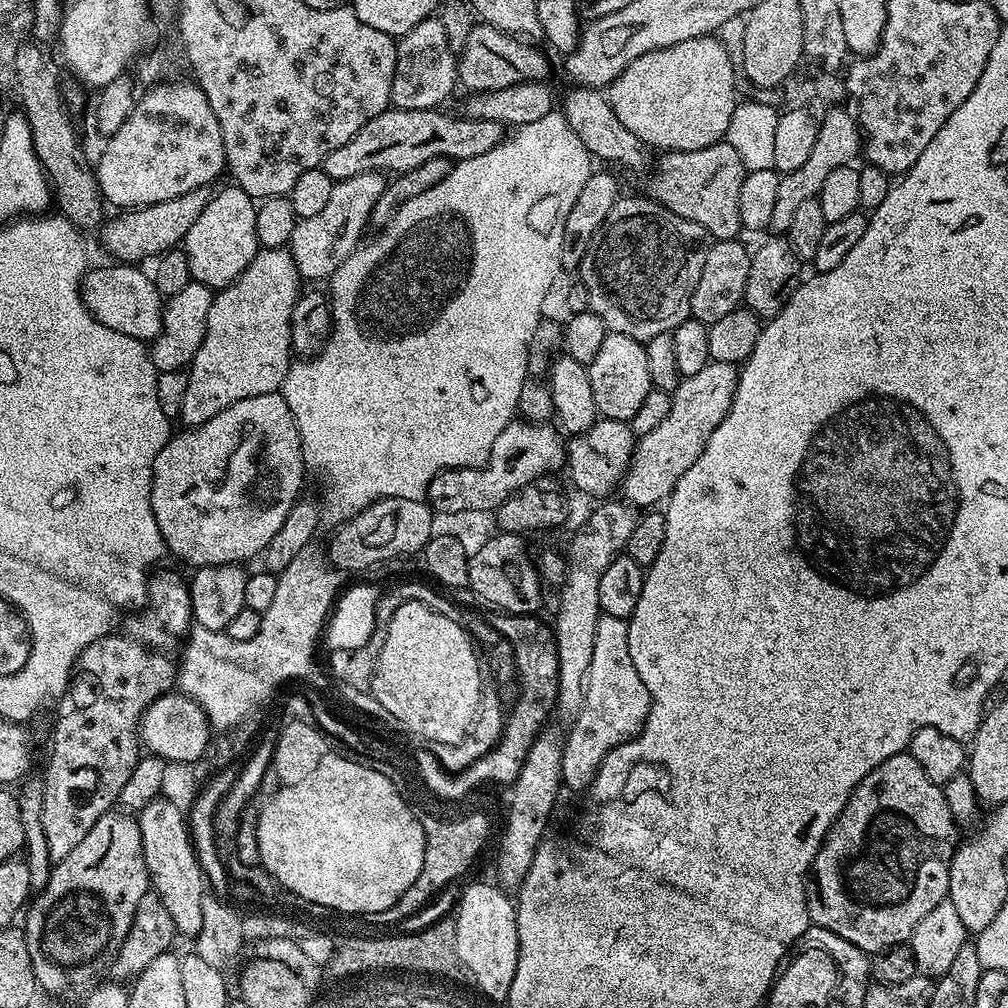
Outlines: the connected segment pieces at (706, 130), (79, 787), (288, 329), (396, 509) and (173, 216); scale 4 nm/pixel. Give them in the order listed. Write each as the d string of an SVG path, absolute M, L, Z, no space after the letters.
M677 46L642 54L642 58L634 58L606 89L610 106L614 114L618 114L618 122L649 149L660 148L664 152L702 150L725 139L738 103L738 72L733 57L732 60L728 56L721 58L720 80L712 80L711 74L696 64L692 50L688 46Z
M176 572L151 573L148 581L147 603L123 621L121 630L113 630L101 640L90 642L76 659L68 691L55 705L56 725L52 728L52 753L48 756L48 769L42 773L44 801L42 802L42 827L46 834L47 849L53 862L59 862L90 834L94 822L113 811L119 801L123 786L130 782L131 772L142 757L139 726L144 712L166 692L173 691L178 680L178 656L172 651L181 647L193 627L192 603L188 593L188 580Z
M287 247L260 248L250 266L242 270L236 283L228 284L213 295L202 346L198 346L198 354L186 369L186 399L182 401L179 419L185 420L183 423L187 427L197 428L202 422L214 418L214 414L222 414L226 406L242 402L242 398L254 398L258 394L270 394L283 389L290 361L294 356L292 311L302 295L300 284L302 285L300 271L296 269L292 253Z
M375 500L369 508L363 508L358 515L350 517L337 527L340 529L328 540L327 555L341 573L347 574L360 572L379 560L392 560L395 556L408 556L411 552L423 553L426 542L434 535L432 519L434 513L424 500Z
M211 187L190 190L190 194L182 194L173 200L158 202L157 204L145 204L142 208L121 211L120 216L113 220L105 219L104 248L109 252L109 257L120 262L144 262L159 257L161 254L175 249L184 239L184 235L194 226L198 214L206 210L214 195Z

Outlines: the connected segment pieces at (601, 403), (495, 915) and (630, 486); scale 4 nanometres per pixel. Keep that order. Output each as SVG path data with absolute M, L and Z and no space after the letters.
M609 332L602 342L602 350L594 357L594 362L587 365L590 378L590 390L594 393L594 406L597 413L605 420L626 420L631 422L634 414L642 410L646 394L652 392L650 366L646 366L646 350L639 340L626 334Z
M472 884L461 894L460 905L454 909L456 949L460 964L472 976L481 996L492 1002L504 1002L514 983L514 970L518 970L516 906L503 887L492 884Z
M710 362L698 374L683 377L672 393L670 414L650 434L639 437L632 460L622 481L623 499L640 510L648 510L659 502L667 501L678 478L698 462L698 454L706 450L710 434L718 430L722 418L730 410L736 393L737 365Z

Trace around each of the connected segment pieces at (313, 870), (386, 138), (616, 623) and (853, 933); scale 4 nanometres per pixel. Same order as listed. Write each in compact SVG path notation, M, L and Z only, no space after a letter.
M344 757L340 760L324 760L324 764L320 764L320 768L316 768L316 772L312 772L312 776L308 776L308 780L304 780L304 784L296 784L296 788L288 788L288 792L284 792L284 796L276 796L276 800L272 800L272 808L268 808L268 812L264 812L264 820L254 820L256 829L257 846L260 851L260 863L266 873L272 876L273 881L285 892L292 892L301 899L316 904L317 908L331 910L333 908L336 914L342 914L348 908L363 909L384 909L392 908L394 902L398 902L398 898L402 898L402 894L406 894L406 890L410 890L410 886L418 878L418 874L422 870L422 861L420 861L420 852L424 852L424 840L420 840L420 828L416 828L416 820L412 820L410 810L413 805L407 800L396 800L396 787L394 783L389 782L385 775L376 776L376 770L368 772L368 766L360 766L358 762L349 762L344 764Z
M389 107L387 112L378 114L378 118L370 118L346 146L338 146L338 150L326 154L323 169L330 174L332 181L354 178L354 174L363 172L383 172L399 174L409 172L422 162L430 162L430 158L445 156L447 160L469 160L478 158L478 154L487 154L494 150L506 138L505 125L494 122L490 118L474 118L467 114L451 116L448 110L402 110Z
M601 614L598 630L594 633L594 654L590 657L588 679L584 681L584 705L563 737L563 787L583 793L596 777L602 758L643 730L651 705L646 682L642 682L638 670L634 670L634 658L630 658L627 619Z
M902 751L886 758L886 762L882 762L882 766L874 766L874 770L870 770L870 774L866 774L866 778L862 778L862 782L858 782L858 786L850 794L842 814L838 814L838 818L832 823L824 839L824 844L818 850L811 871L814 880L816 876L816 888L814 886L808 888L809 921L813 925L832 931L839 938L846 939L847 942L853 943L867 954L886 952L893 944L911 941L914 926L918 926L918 922L922 922L922 918L926 918L926 914L930 914L930 910L934 910L934 906L941 904L948 895L951 860L958 847L956 825L958 825L958 820L953 816L950 806L947 805L943 787L930 782L930 778L926 778L926 770L922 770L922 766L918 766L918 762L911 754Z

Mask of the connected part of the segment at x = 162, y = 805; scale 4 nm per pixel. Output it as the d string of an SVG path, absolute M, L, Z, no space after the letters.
M157 798L138 812L142 834L142 854L151 891L162 898L162 906L174 918L174 926L181 937L194 938L202 930L202 902L205 898L206 879L200 869L185 810L172 802Z

